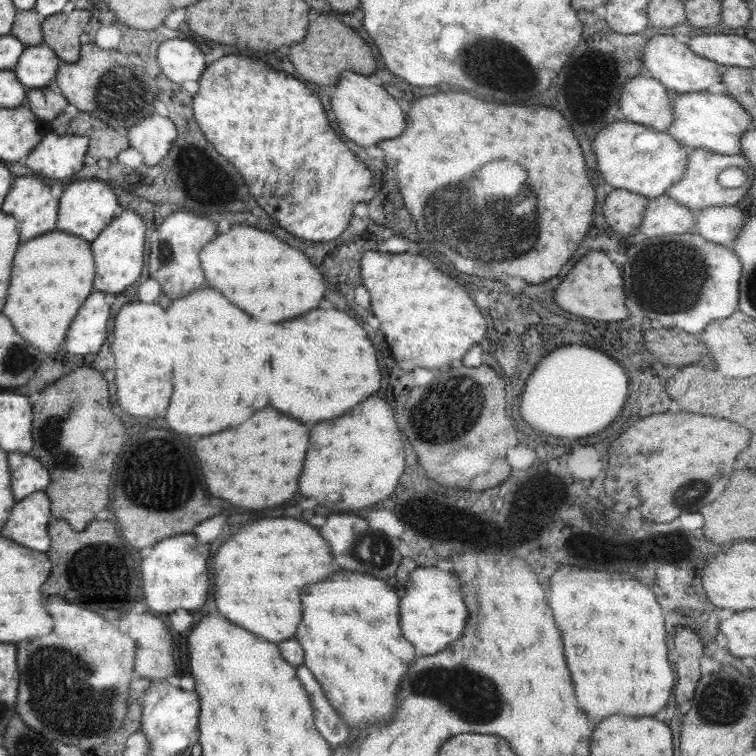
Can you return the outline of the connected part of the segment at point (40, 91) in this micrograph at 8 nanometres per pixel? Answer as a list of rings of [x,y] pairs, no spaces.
[[[44,87],[27,90],[23,105],[37,118],[50,121],[64,112],[68,102],[63,95],[55,94]]]

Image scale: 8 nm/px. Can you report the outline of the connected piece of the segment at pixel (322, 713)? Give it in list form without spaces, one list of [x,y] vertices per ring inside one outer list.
[[[301,664],[295,669],[312,708],[314,725],[317,732],[327,741],[327,744],[336,749],[349,734],[350,727],[341,720],[341,716],[329,706],[320,684],[314,679],[309,669]]]

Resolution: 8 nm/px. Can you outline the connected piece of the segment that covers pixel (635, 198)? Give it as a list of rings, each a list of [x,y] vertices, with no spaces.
[[[610,189],[603,202],[603,219],[607,226],[621,236],[637,234],[643,221],[648,199],[623,189]]]

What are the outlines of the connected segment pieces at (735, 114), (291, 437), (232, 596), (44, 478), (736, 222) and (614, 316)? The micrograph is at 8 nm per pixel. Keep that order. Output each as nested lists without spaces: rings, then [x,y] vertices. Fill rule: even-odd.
[[[720,90],[672,94],[670,112],[673,121],[665,132],[688,151],[701,149],[724,156],[737,155],[740,153],[739,135],[755,128],[739,102]]]
[[[263,408],[255,412],[251,418],[247,418],[243,424],[235,426],[233,430],[223,430],[223,432],[199,438],[193,450],[201,462],[207,490],[215,498],[223,498],[235,506],[243,506],[251,510],[271,508],[289,500],[297,492],[297,478],[299,478],[301,464],[307,450],[307,428],[297,424],[291,418],[285,418],[273,408]]]
[[[257,520],[213,554],[213,598],[221,616],[267,642],[278,643],[295,635],[301,620],[299,596],[307,584],[317,584],[339,570],[333,566],[329,544],[315,528],[299,520]]]
[[[8,453],[13,464],[13,498],[21,500],[32,492],[43,491],[49,484],[50,474],[38,461],[17,453]]]
[[[736,205],[705,207],[695,212],[693,233],[709,242],[727,246],[744,227],[749,214],[743,214]]]
[[[591,250],[585,253],[571,268],[571,272],[561,280],[561,284],[555,288],[553,298],[559,308],[593,320],[623,320],[627,316],[627,310],[623,306],[625,292],[623,292],[621,270],[611,264],[611,260],[603,251]],[[589,268],[591,268],[591,276],[589,276]]]

